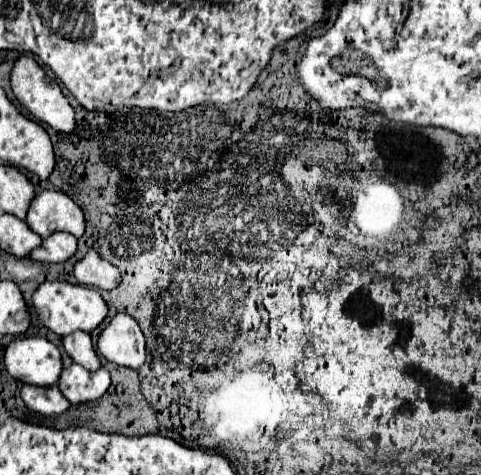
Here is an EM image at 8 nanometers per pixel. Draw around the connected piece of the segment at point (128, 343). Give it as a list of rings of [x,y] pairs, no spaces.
[[[117,313],[101,331],[97,341],[99,353],[123,367],[141,367],[145,363],[145,337],[137,321],[127,313]]]

